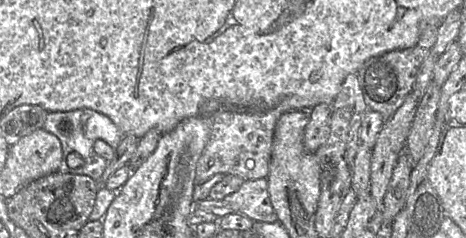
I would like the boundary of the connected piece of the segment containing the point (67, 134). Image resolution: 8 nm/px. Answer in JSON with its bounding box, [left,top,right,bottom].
[43,109,125,162]

